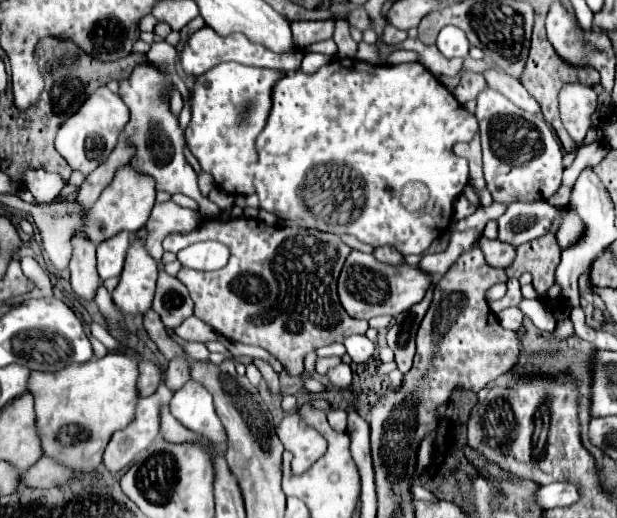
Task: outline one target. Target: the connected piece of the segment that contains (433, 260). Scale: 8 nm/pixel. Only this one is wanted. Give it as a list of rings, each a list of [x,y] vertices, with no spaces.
[[[492,203],[490,207],[478,207],[474,215],[456,221],[450,225],[450,241],[448,247],[442,253],[424,255],[418,267],[422,269],[450,269],[450,265],[466,251],[474,247],[478,237],[482,237],[482,231],[488,221],[498,219],[506,211],[506,203]]]

